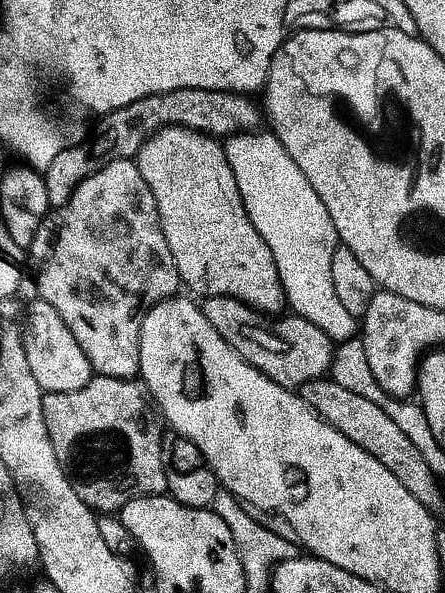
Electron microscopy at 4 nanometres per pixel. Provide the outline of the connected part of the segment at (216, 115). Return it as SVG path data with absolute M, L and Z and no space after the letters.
M179 90L171 94L153 95L145 102L145 112L126 112L123 109L102 117L83 143L63 150L43 174L52 209L65 206L83 181L93 177L99 169L113 161L136 159L142 146L162 128L189 128L215 138L227 138L236 134L254 133L264 123L264 113L258 103L256 105L247 97L250 95L213 91L211 106L205 106L205 100L199 102L199 96L205 98L204 90Z

